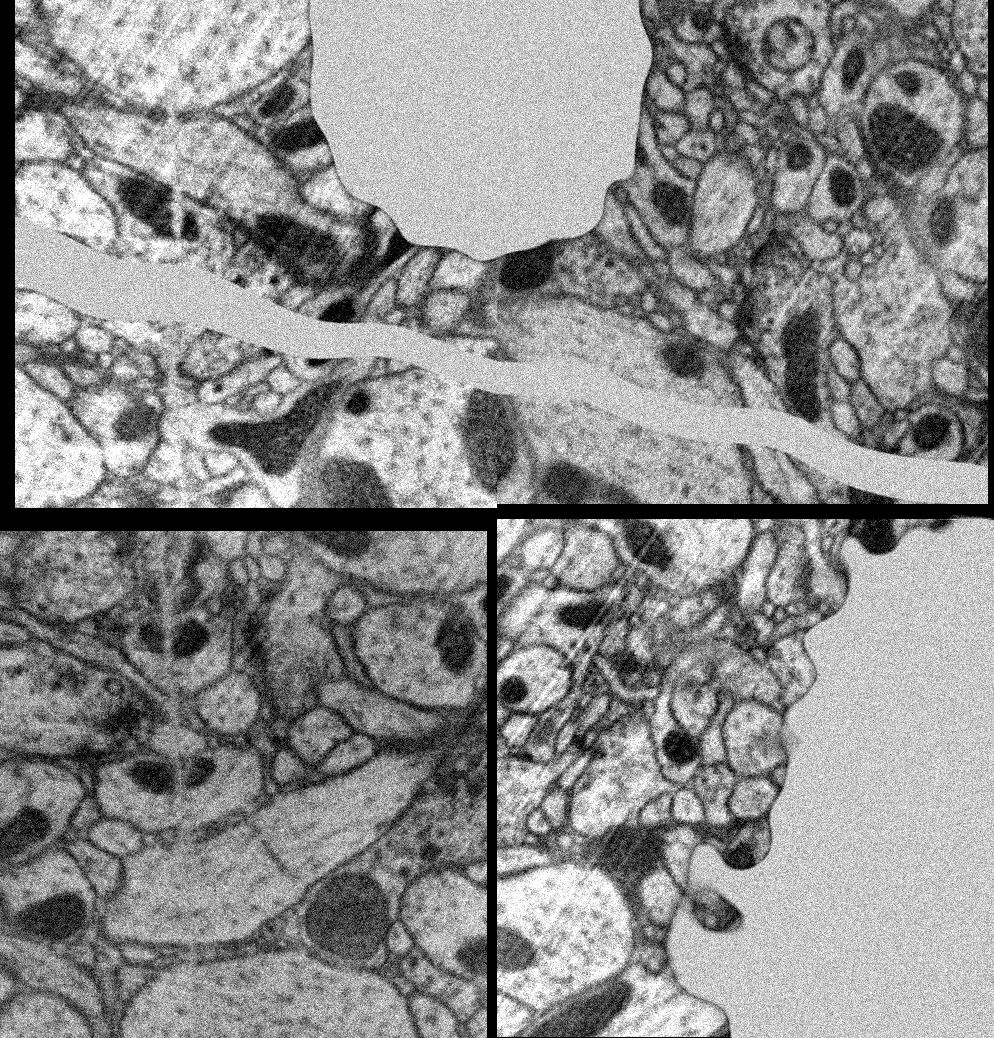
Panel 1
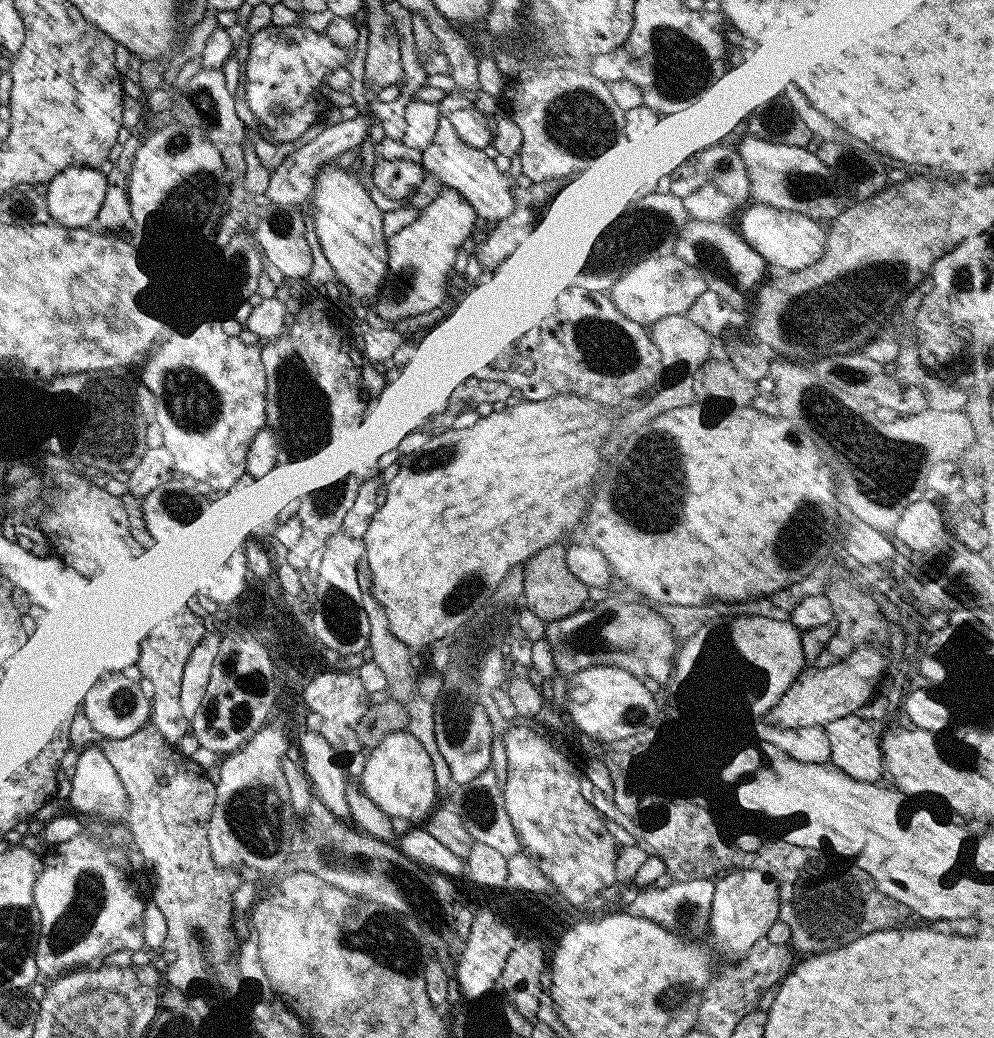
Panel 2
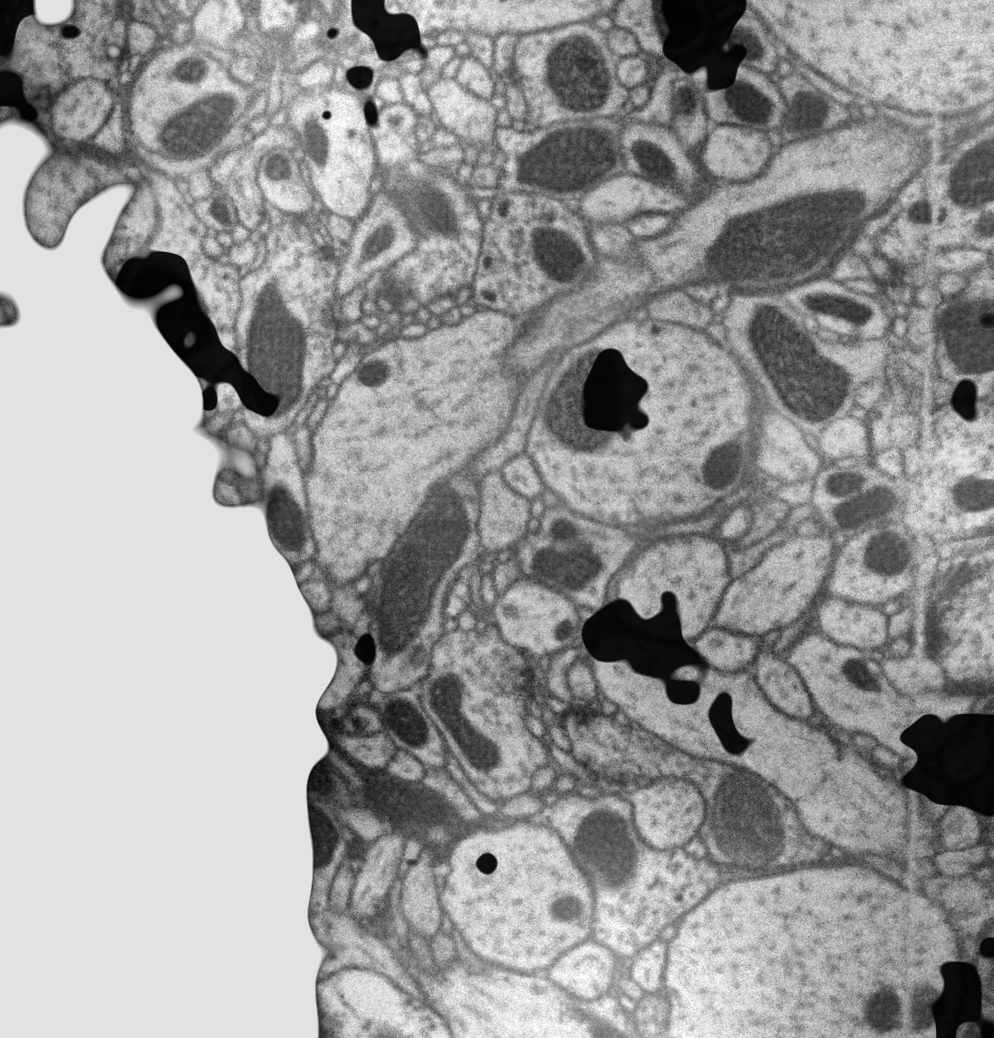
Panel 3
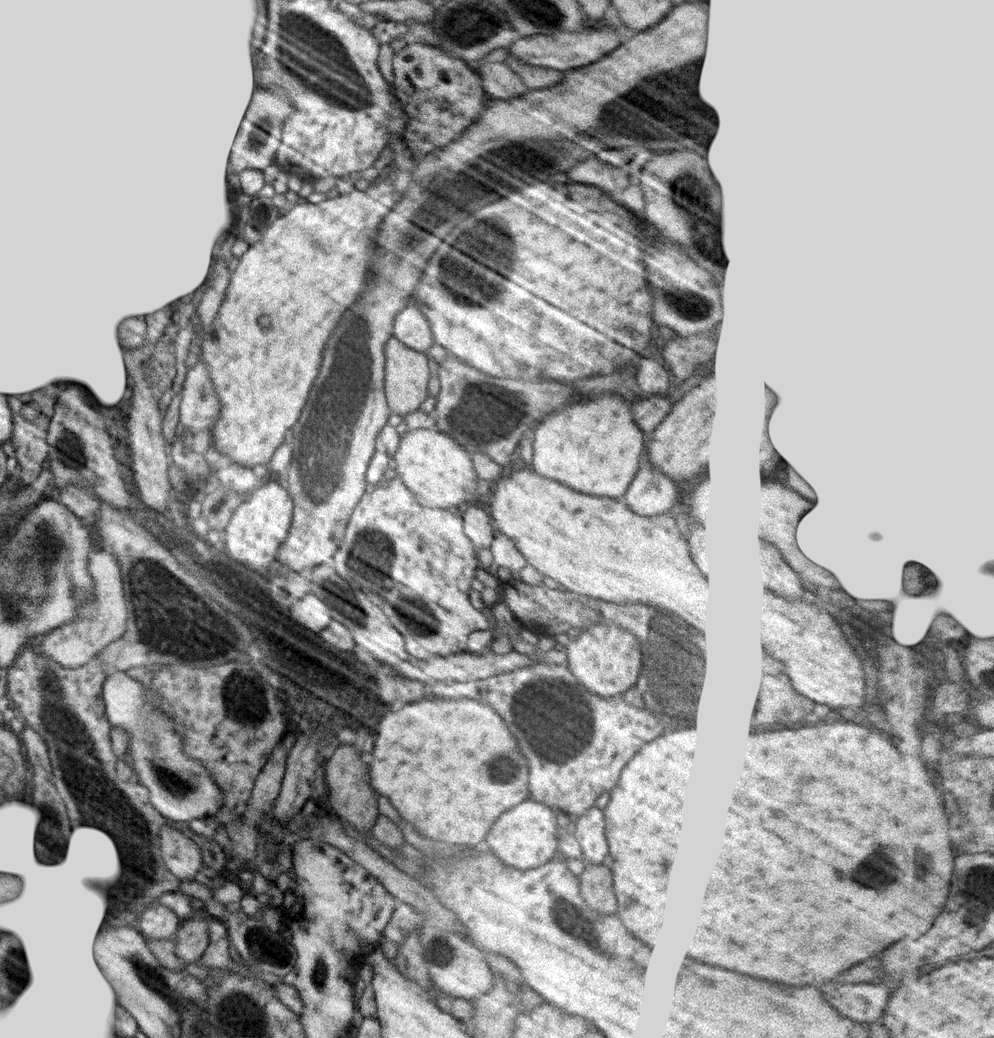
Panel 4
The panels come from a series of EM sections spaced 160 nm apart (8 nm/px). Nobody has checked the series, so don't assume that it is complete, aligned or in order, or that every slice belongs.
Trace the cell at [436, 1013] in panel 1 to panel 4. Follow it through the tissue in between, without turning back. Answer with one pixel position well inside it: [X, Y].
[590, 832]

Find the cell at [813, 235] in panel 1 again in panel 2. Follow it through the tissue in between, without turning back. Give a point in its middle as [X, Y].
[272, 318]

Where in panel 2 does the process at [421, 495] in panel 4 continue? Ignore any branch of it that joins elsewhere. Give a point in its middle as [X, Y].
[621, 705]

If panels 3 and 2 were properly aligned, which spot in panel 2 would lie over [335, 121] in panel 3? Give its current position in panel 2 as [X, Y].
[328, 174]

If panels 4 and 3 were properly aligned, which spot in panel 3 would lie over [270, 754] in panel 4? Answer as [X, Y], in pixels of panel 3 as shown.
[329, 883]

